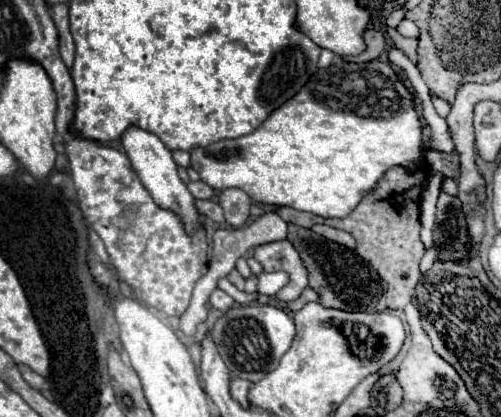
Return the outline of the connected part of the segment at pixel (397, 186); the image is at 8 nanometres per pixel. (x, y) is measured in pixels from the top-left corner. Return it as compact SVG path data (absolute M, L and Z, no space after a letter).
M422 165L416 173L406 173L402 167L392 167L384 179L370 191L360 205L344 219L324 219L312 213L300 213L292 207L280 207L280 217L286 223L294 223L298 227L312 227L316 223L324 223L342 231L348 231L356 239L358 255L368 261L378 275L388 283L388 309L404 309L406 303L414 297L416 283L420 281L418 263L424 255L424 245L418 237L420 221L418 221L418 201L422 191L422 181L428 175L428 167Z

